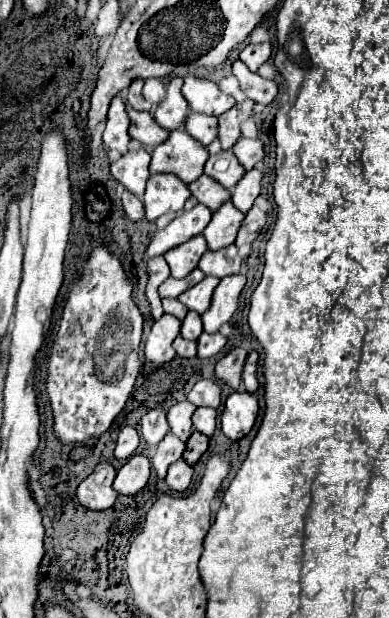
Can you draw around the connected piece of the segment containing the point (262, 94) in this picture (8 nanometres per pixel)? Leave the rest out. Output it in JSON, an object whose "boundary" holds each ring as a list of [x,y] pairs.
{"boundary":[[[241,60],[233,62],[233,74],[241,82],[241,90],[257,104],[269,104],[277,96],[277,84],[273,80],[267,80],[259,76],[257,72],[251,72]]]}

